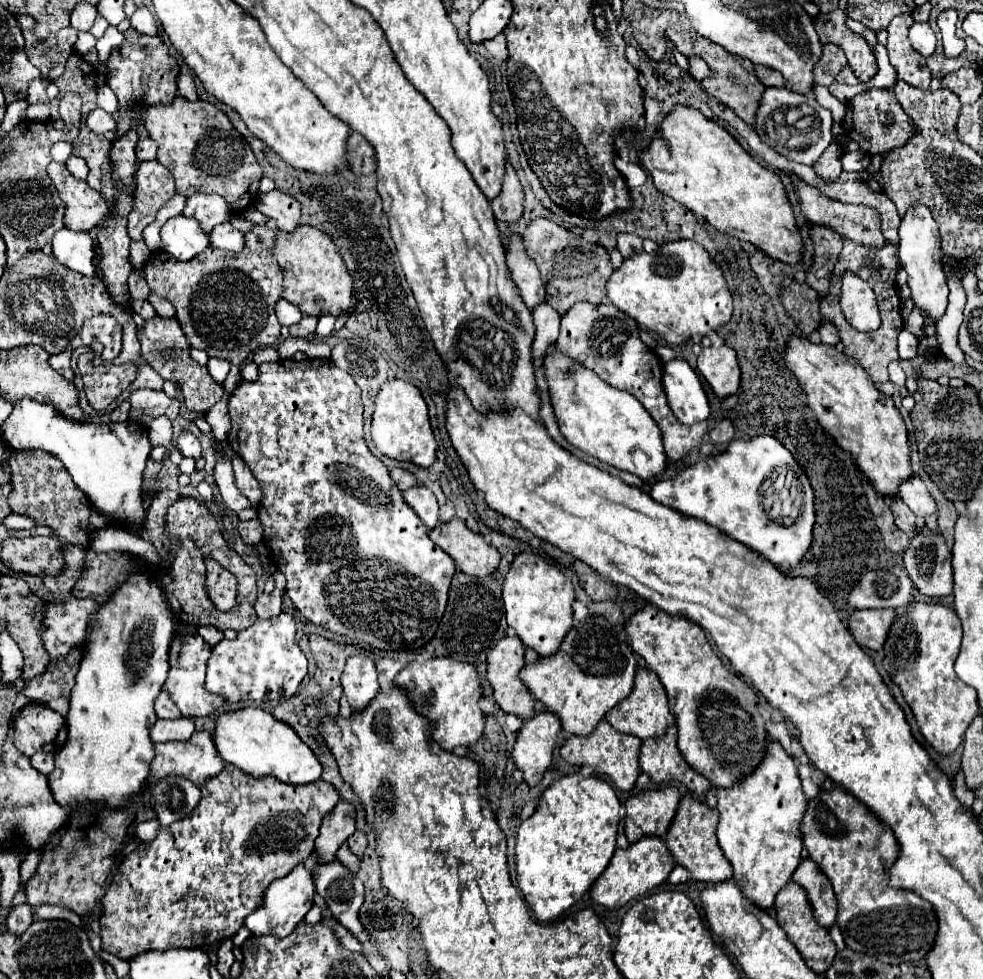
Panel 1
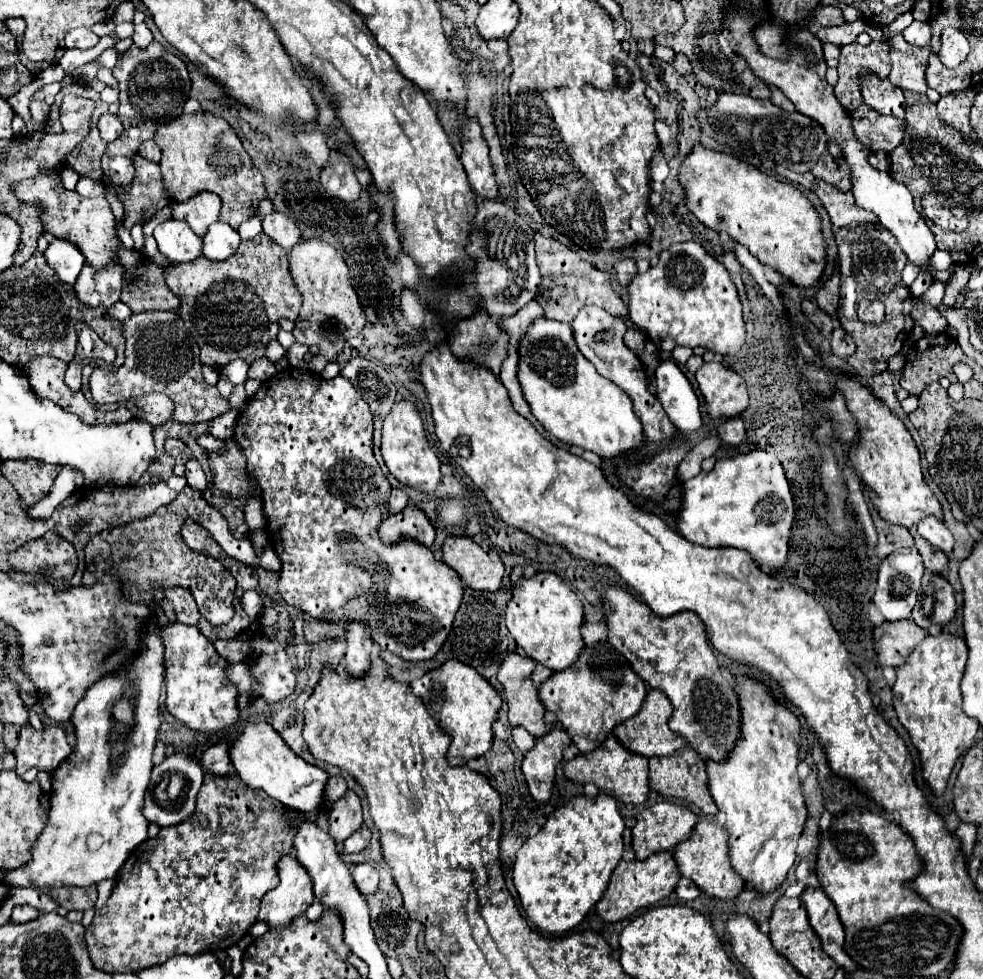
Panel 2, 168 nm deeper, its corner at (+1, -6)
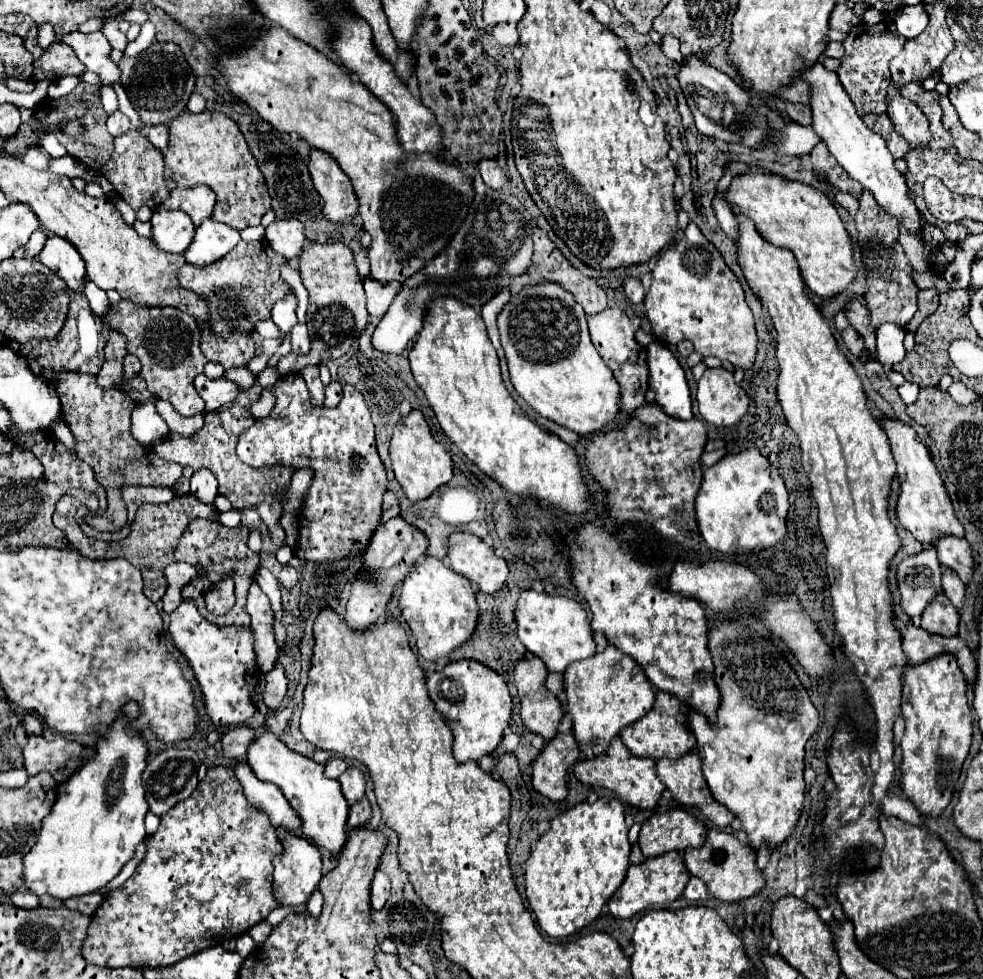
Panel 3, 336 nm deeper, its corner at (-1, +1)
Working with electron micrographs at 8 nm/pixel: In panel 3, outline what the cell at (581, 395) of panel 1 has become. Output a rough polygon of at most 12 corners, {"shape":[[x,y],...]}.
{"shape":[[571,293],[511,297],[499,333],[515,391],[583,437],[619,383]]}

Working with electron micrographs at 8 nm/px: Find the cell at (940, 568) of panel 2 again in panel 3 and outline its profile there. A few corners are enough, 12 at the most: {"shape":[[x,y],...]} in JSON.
{"shape":[[941,565],[943,593],[961,609],[965,585],[953,569]]}

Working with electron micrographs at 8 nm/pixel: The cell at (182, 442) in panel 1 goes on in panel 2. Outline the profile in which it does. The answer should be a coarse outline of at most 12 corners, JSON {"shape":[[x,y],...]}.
{"shape":[[187,460],[187,484],[203,492],[209,482],[199,460]]}

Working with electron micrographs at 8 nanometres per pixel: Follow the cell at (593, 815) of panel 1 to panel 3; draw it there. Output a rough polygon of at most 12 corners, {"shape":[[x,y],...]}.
{"shape":[[577,803],[525,863],[539,927],[589,925],[629,867],[625,809]]}

